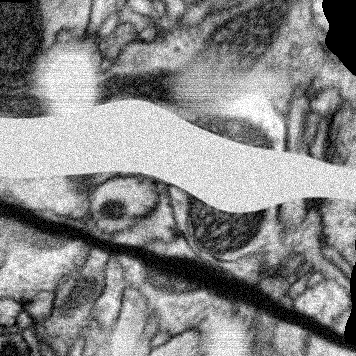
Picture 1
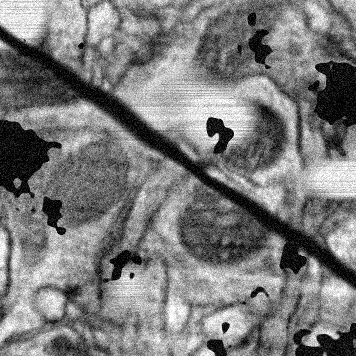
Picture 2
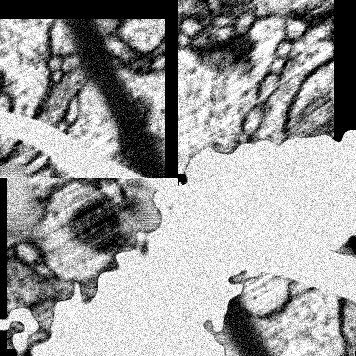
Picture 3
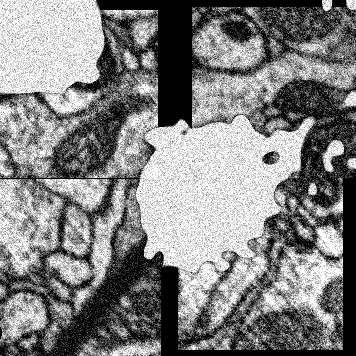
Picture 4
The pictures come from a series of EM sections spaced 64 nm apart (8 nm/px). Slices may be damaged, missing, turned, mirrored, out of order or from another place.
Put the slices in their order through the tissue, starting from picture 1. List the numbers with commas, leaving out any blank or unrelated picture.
1, 2, 4, 3

